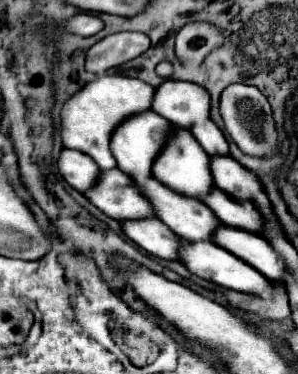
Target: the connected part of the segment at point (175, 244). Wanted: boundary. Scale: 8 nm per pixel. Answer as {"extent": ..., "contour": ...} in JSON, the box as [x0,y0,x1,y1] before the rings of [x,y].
{"extent":[120,219,182,261],"contour":[[[140,219],[140,221],[120,221],[124,233],[140,245],[146,253],[168,259],[168,261],[180,261],[182,241],[180,237],[168,229],[160,219]]]}

